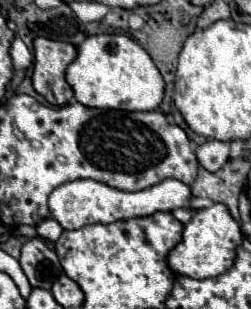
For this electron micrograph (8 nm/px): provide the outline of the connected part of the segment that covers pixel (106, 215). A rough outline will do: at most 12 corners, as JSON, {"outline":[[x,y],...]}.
{"outline":[[93,179],[48,198],[63,229],[187,207],[189,185],[165,179],[127,193]]}

